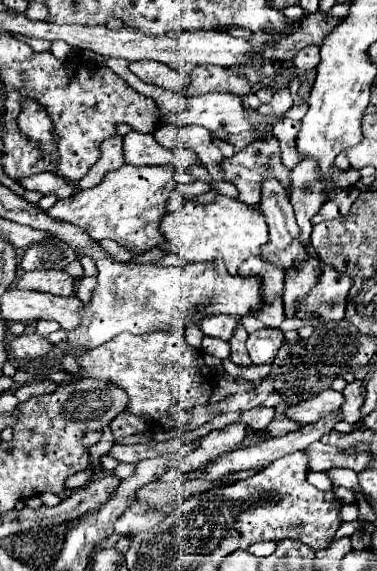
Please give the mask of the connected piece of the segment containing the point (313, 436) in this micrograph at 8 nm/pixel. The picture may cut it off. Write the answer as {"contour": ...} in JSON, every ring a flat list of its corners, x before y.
{"contour":[[323,416,315,424,299,428,297,432,289,432,285,436,257,442,253,446,237,448,229,454,223,454,207,466,205,474,209,474,209,478,203,478,203,480,215,480,215,478,221,478,225,474,241,472,241,470,265,468,271,462,275,462,277,458,283,458,283,456,293,454,297,450,307,450,309,444,317,442,325,432,329,432,329,430,325,430,325,426,327,426,325,420,327,418]]}

